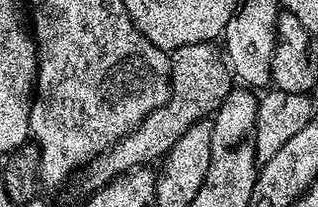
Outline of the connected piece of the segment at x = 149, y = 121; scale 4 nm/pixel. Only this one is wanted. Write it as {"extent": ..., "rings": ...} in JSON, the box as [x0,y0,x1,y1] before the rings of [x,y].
{"extent":[86,43,233,189],"rings":[[[214,43],[190,44],[174,48],[170,52],[171,58],[171,97],[157,110],[153,110],[140,124],[133,129],[128,136],[122,136],[111,148],[107,148],[102,154],[96,156],[90,164],[86,165],[88,189],[103,188],[109,181],[116,180],[121,174],[125,174],[134,168],[151,166],[162,161],[167,151],[174,146],[177,138],[189,130],[199,120],[208,119],[227,100],[233,87],[233,73],[225,59],[224,53]]]}

